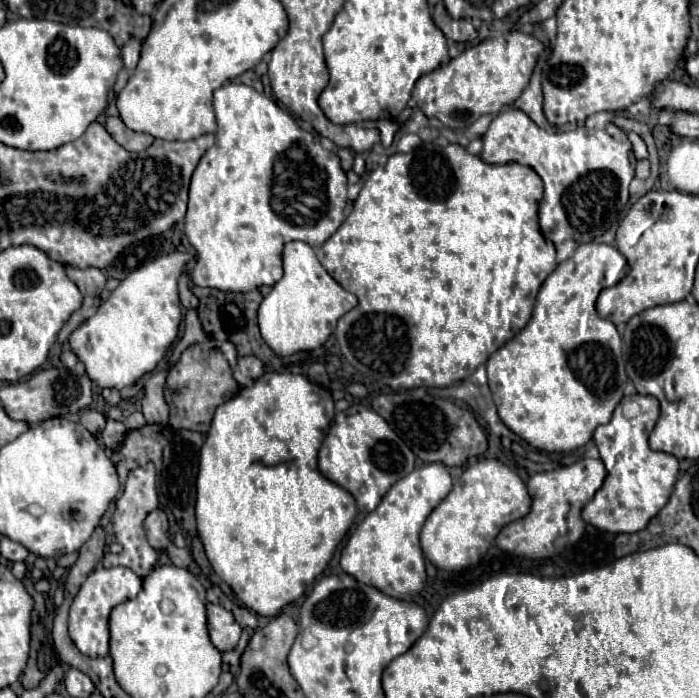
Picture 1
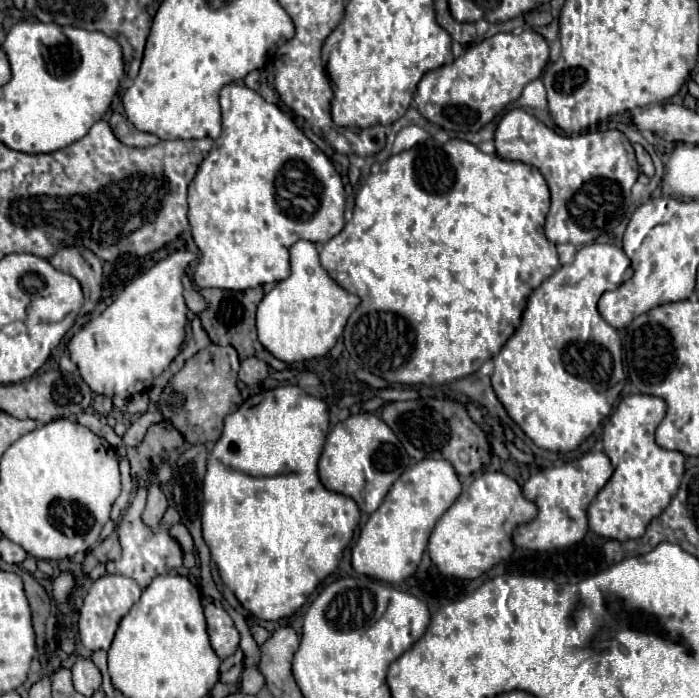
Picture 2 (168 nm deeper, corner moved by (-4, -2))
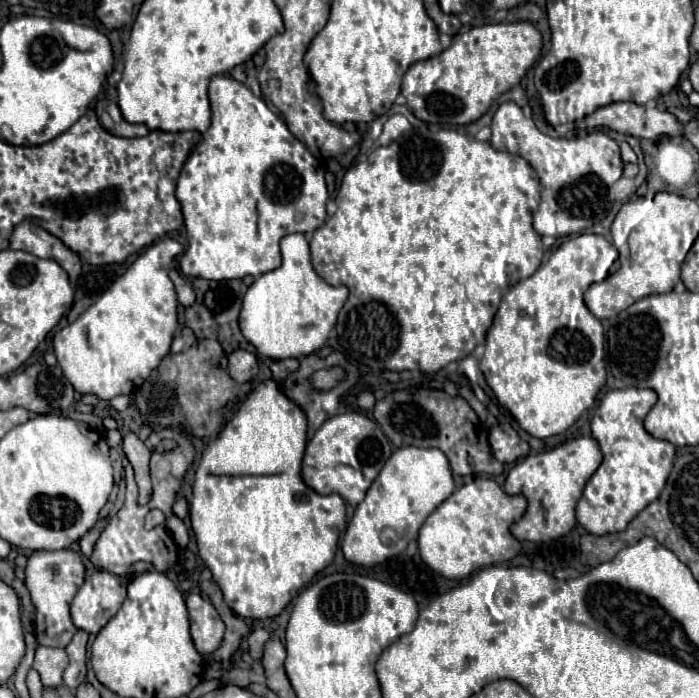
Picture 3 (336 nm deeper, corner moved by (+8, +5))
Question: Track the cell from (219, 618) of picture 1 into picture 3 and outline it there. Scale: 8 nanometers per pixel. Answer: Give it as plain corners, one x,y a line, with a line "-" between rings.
190,594
186,598
188,614
190,614
190,634
194,646
200,654
212,654
218,650
224,638
224,622
207,598
200,594

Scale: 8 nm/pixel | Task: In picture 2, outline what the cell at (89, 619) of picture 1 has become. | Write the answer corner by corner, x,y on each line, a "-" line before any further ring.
104,575
98,581
94,581
84,597
84,603
80,607
80,617
78,617
78,633
82,645
88,651
98,651
98,649
108,651
120,619
130,611
130,607
136,603
140,593
142,591
138,583
124,575

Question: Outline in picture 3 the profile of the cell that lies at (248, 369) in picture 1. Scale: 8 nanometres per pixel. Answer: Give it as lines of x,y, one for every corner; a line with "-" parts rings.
234,350
234,352
228,356
228,372
230,372
230,376
232,376
236,382
240,382
240,384
254,380
256,374
258,374
256,354
246,352
246,350

